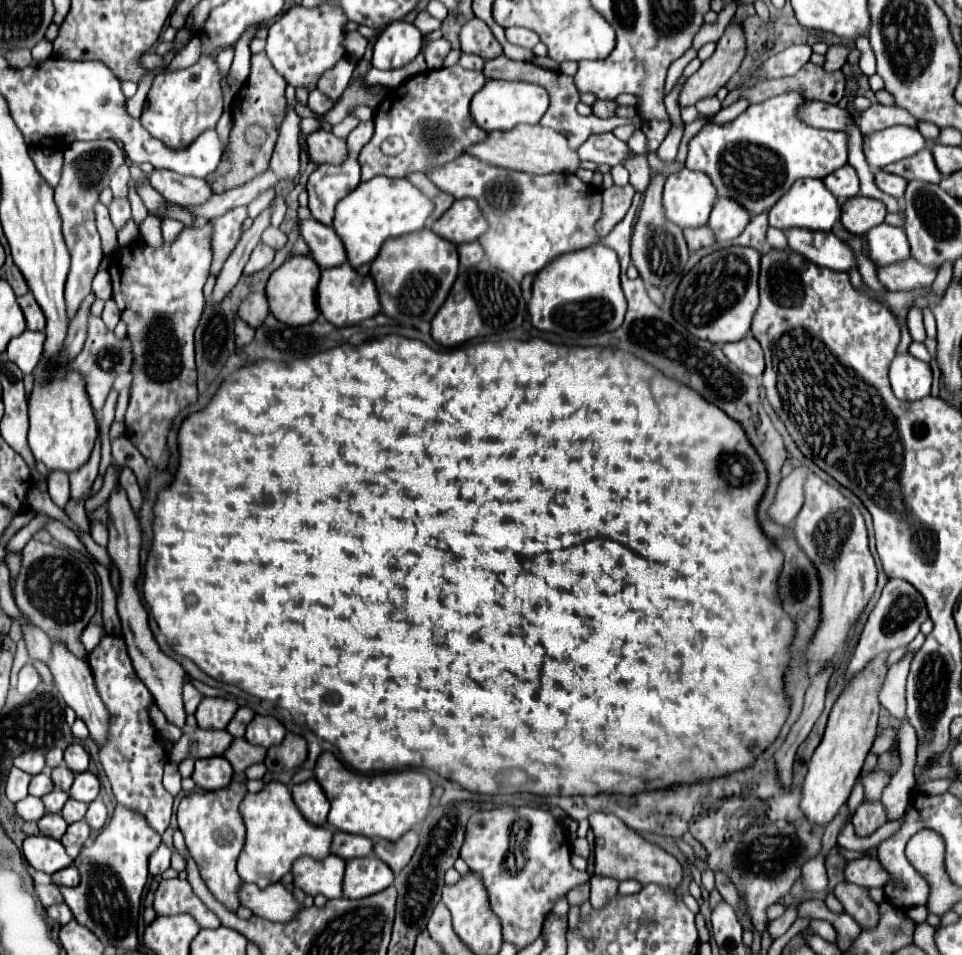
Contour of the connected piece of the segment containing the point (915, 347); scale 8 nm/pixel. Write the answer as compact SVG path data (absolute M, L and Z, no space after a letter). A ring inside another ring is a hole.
M913 342L913 344L909 346L909 354L915 356L915 358L919 358L919 360L925 360L925 362L931 362L931 360L933 360L933 356L931 356L929 350L925 348L925 344L919 344L919 342Z

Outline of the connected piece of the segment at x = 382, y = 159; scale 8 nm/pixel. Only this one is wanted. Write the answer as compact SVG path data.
M455 64L451 68L421 72L391 88L375 110L375 134L359 154L361 180L371 180L379 174L405 178L409 172L423 172L427 166L451 162L471 142L483 140L487 132L473 122L469 102L485 82L487 78L479 70L465 70Z

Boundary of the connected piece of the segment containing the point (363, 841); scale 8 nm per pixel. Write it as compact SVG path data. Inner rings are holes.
M335 832L333 834L333 844L331 844L331 852L343 860L349 858L365 858L373 854L373 842L371 838L363 838L357 834L343 834L343 832Z

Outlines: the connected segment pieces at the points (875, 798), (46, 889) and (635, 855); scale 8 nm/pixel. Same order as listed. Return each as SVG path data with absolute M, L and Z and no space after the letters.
M871 770L871 772L865 772L863 774L863 790L865 790L865 800L867 802L879 802L881 800L881 794L885 790L885 786L889 784L891 780L891 772L887 770Z
M35 884L35 894L39 896L39 900L45 908L55 904L55 902L63 902L63 896L59 894L59 888L55 884L45 884L45 886Z
M605 812L591 814L589 824L591 824L591 830L595 832L595 874L611 876L611 878L617 878L619 882L635 878L643 886L651 882L661 886L671 886L671 888L679 886L683 868L677 862L677 858L667 854L663 848L643 840L637 832L633 832L619 818L615 818L615 814L605 814Z

